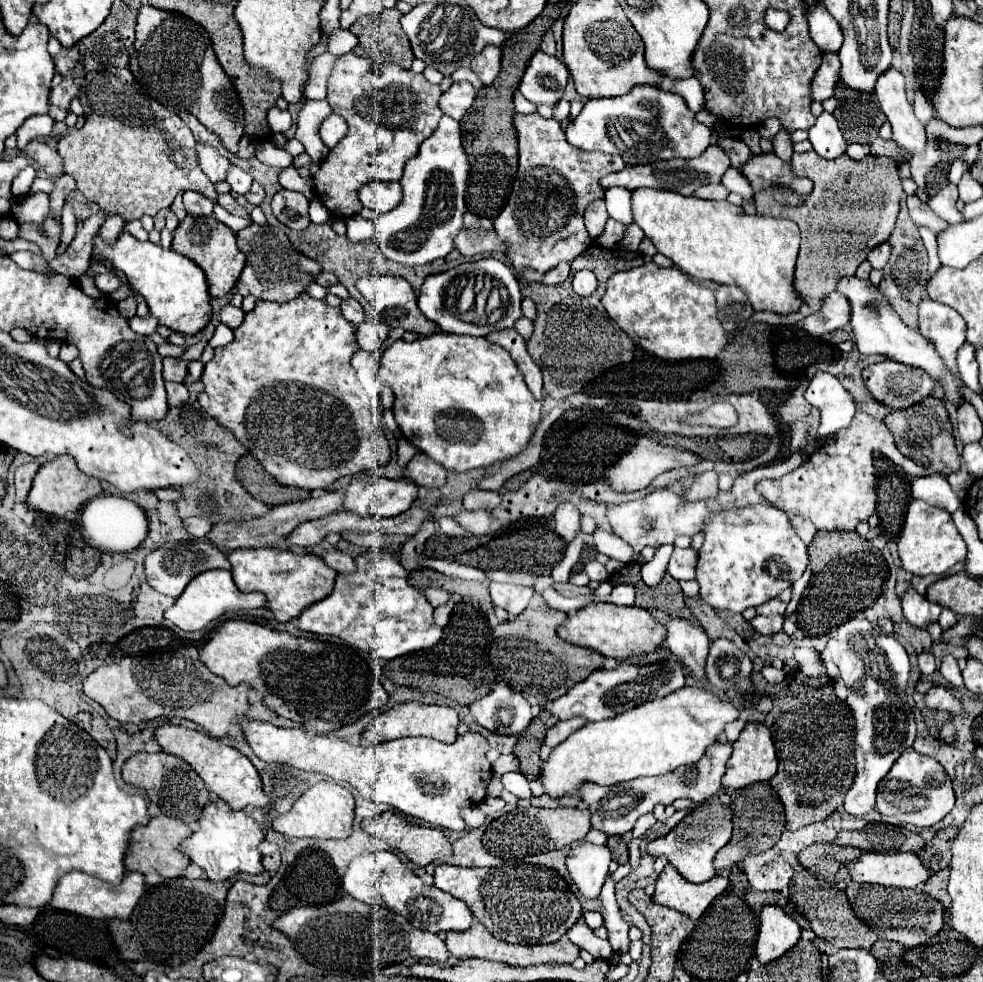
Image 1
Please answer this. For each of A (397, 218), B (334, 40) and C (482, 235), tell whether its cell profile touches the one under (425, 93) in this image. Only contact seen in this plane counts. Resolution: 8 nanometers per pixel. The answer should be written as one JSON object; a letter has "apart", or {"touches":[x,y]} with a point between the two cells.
{"A":{"touches":[419,146]},"B":{"touches":[339,54]},"C":"apart"}

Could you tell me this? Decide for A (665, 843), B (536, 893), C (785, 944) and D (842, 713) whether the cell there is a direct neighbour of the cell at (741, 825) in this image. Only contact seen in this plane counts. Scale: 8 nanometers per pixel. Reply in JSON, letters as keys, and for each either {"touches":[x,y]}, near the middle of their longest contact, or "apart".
{"A":{"touches":[730,837]},"B":"apart","C":"apart","D":{"touches":[780,800]}}

